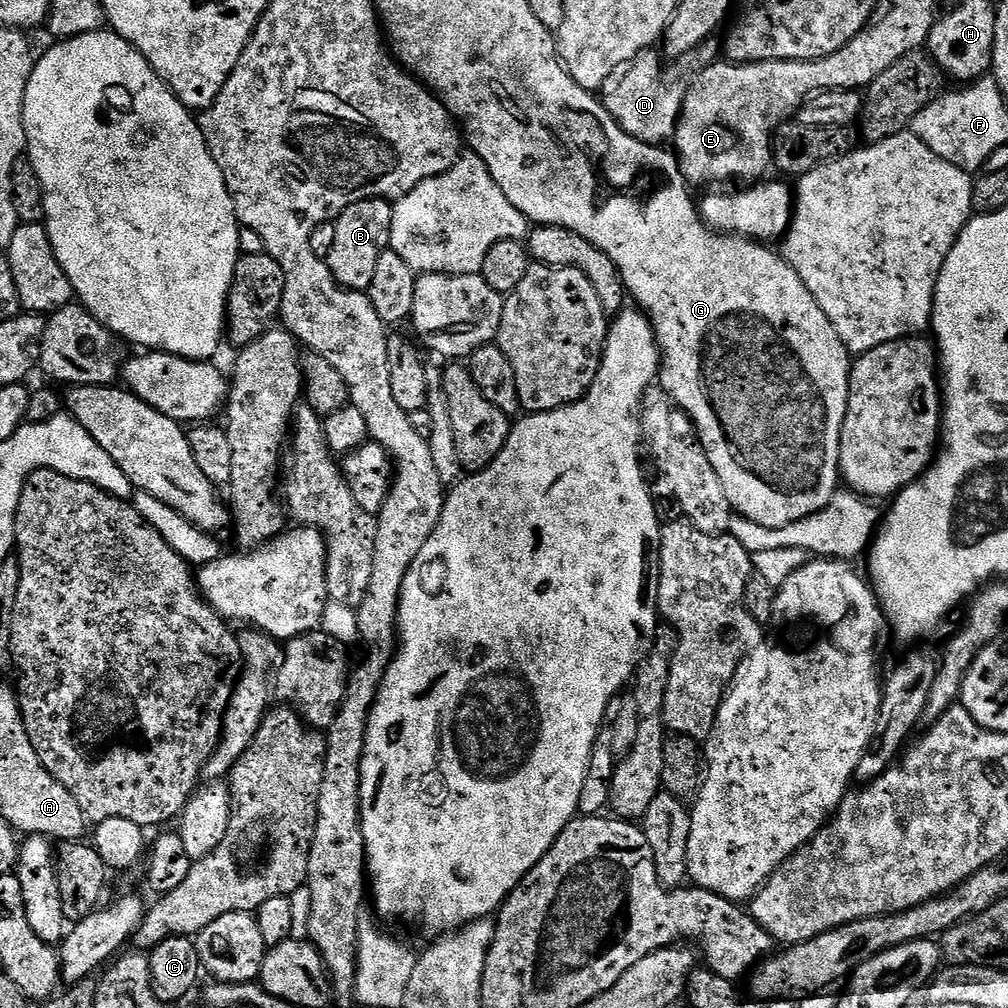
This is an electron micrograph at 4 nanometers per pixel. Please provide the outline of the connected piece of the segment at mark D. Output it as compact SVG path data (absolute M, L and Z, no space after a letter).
M659 51L641 52L611 85L612 92L603 93L602 103L604 109L618 122L618 126L626 130L626 134L647 144L664 146L675 137L680 111L684 106L686 84L664 72L660 60L662 56Z

